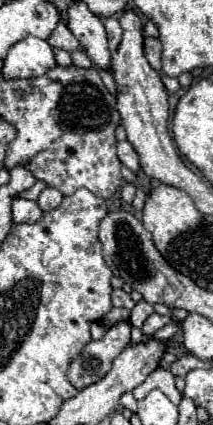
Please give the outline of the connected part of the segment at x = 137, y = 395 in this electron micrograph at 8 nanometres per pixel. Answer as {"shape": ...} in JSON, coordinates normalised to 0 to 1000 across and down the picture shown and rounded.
{"shape":[[[732,868],[732,873],[714,873],[695,887],[685,887],[685,896],[667,901],[667,906],[648,906],[629,920],[620,920],[620,929],[629,929],[629,939],[638,944],[657,944],[657,939],[676,939],[714,915],[751,915],[808,948],[845,948],[845,939],[854,939],[854,925],[826,915],[826,906],[817,906],[817,882],[789,873],[789,868]]]}

